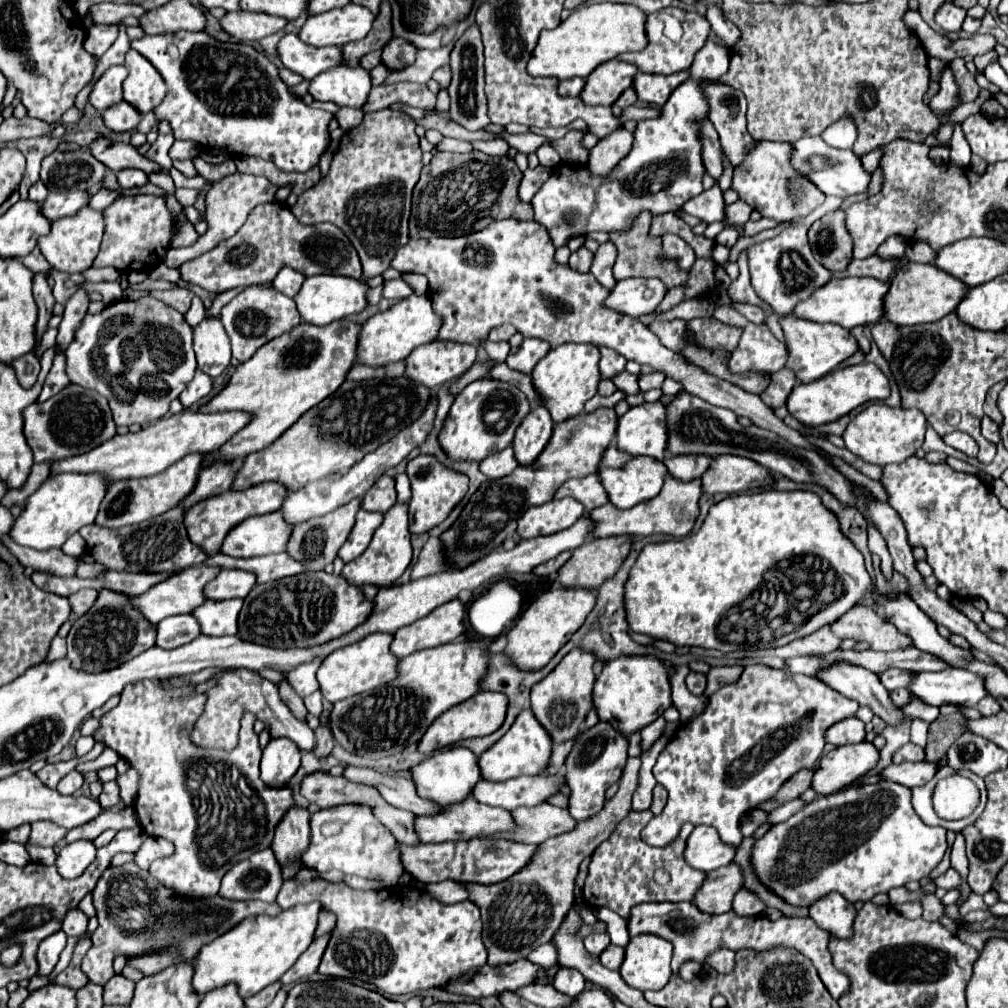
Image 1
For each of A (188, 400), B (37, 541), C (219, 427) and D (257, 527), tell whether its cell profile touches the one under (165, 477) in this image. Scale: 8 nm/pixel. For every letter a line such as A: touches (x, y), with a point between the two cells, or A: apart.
A: apart
B: touches (100, 502)
C: touches (161, 471)
D: apart

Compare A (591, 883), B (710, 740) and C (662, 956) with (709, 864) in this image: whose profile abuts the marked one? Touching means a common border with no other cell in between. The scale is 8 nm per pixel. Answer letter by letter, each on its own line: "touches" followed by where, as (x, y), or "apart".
A: touches (684, 858)
B: touches (717, 834)
C: apart

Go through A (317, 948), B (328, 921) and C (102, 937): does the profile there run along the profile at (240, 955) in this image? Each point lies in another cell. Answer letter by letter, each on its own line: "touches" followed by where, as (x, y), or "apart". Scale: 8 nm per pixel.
A: touches (298, 958)
B: touches (317, 922)
C: touches (233, 927)

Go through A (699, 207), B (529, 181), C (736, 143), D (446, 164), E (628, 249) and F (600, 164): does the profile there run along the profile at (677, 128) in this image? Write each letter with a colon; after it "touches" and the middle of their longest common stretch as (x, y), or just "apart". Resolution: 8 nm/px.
A: touches (691, 197)
B: touches (540, 186)
C: touches (706, 98)
D: touches (532, 210)
E: touches (633, 223)
F: touches (616, 164)

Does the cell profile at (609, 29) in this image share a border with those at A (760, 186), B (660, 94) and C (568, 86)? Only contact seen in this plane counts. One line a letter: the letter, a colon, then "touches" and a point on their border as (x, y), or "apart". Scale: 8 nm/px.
A: apart
B: apart
C: touches (573, 77)

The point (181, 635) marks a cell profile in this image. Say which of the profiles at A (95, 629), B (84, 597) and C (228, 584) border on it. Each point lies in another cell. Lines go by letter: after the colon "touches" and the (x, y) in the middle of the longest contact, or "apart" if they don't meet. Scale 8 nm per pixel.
A: touches (155, 635)
B: apart
C: apart

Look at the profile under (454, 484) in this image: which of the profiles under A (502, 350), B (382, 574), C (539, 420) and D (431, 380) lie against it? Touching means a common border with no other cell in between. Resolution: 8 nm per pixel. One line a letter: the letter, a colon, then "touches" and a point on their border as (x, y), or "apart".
A: apart
B: touches (407, 521)
C: apart
D: apart

